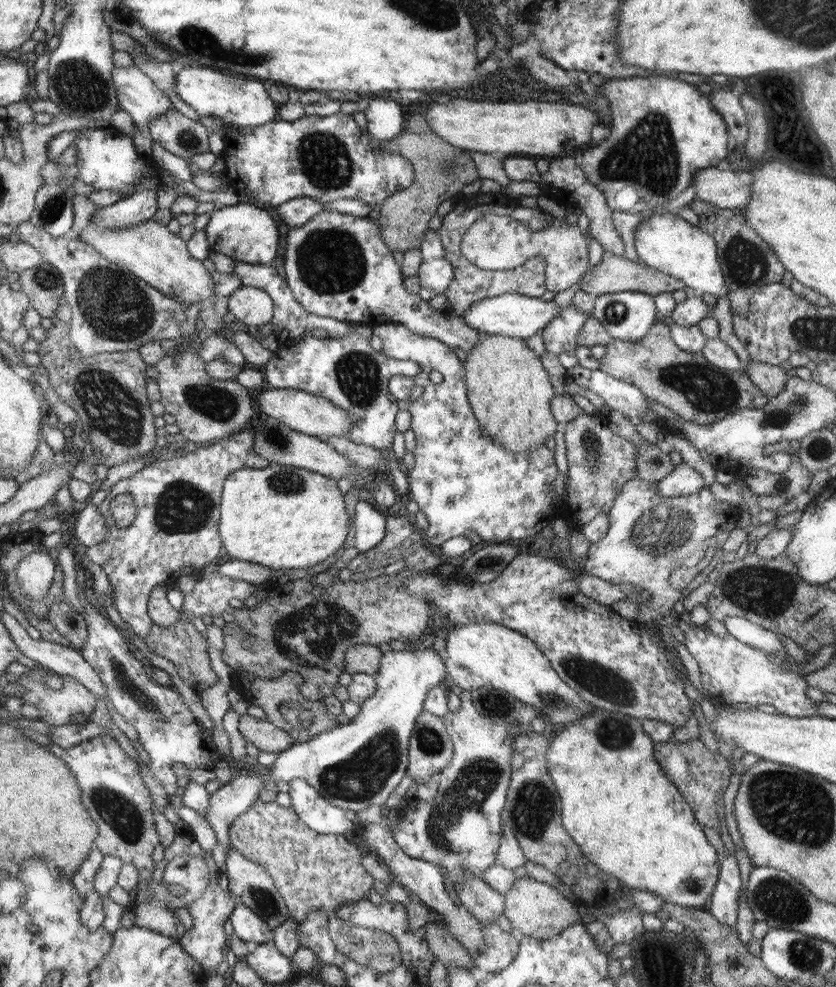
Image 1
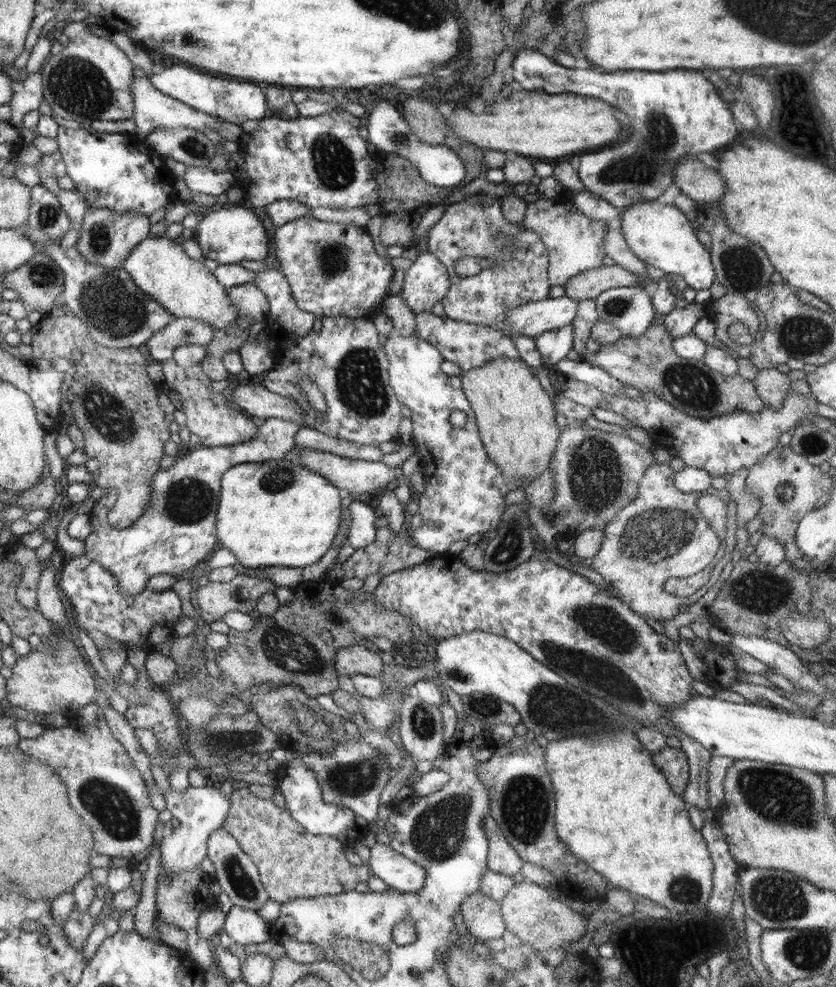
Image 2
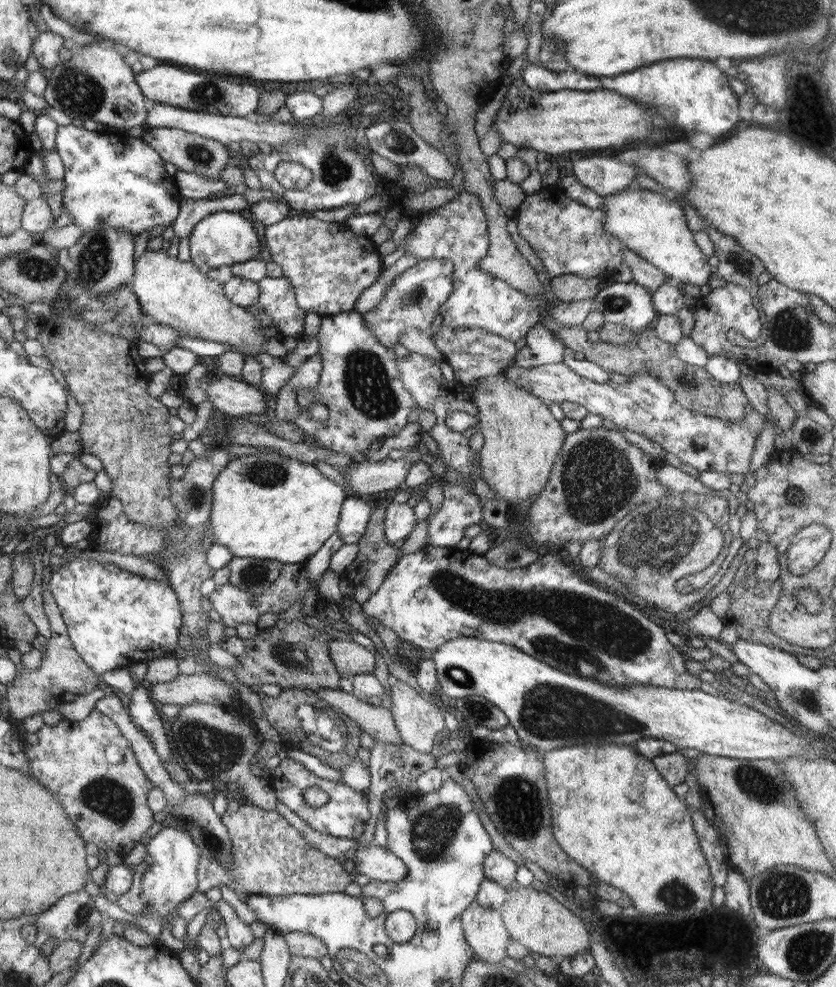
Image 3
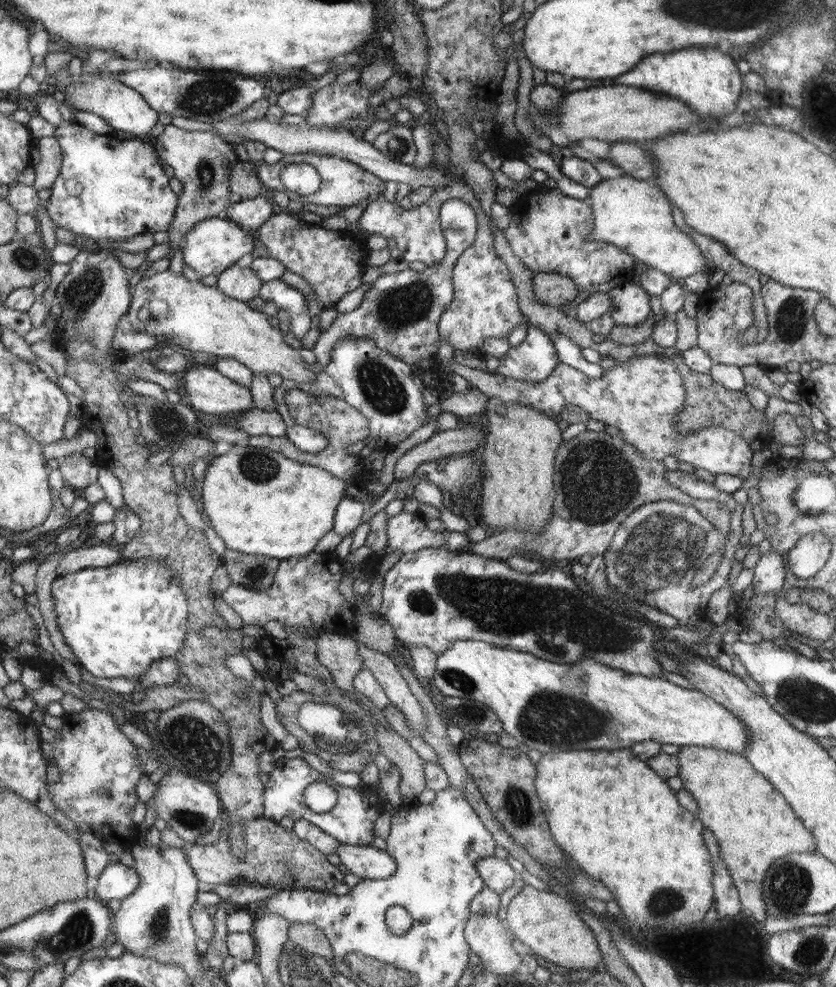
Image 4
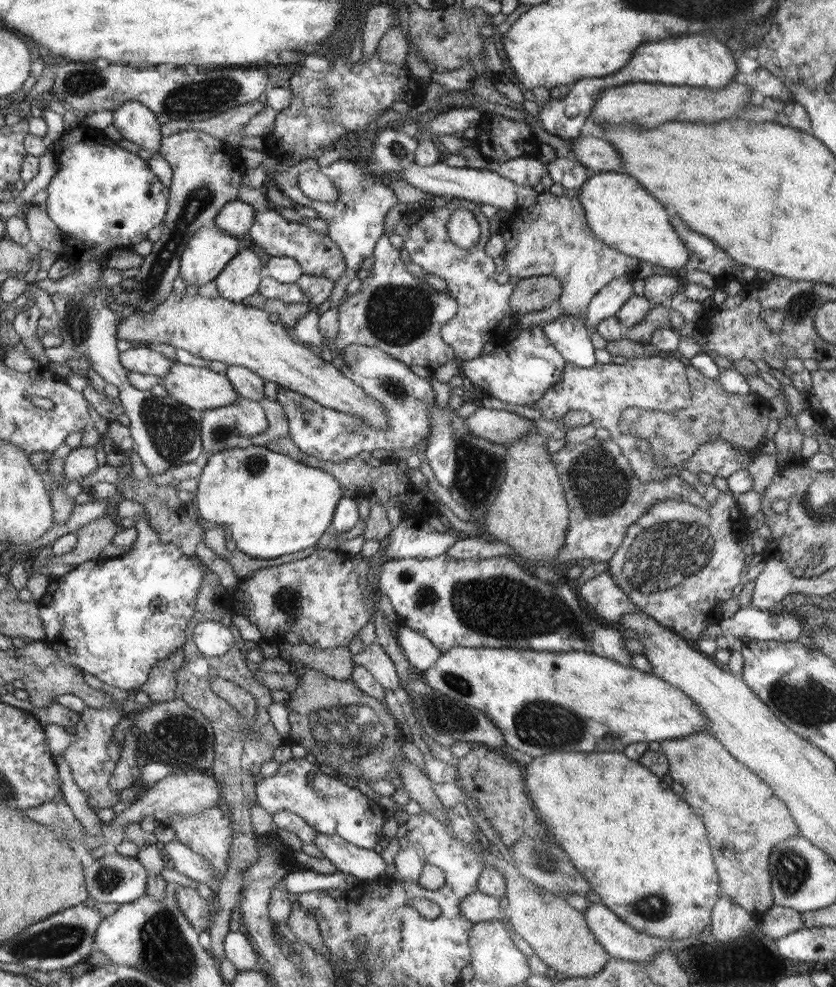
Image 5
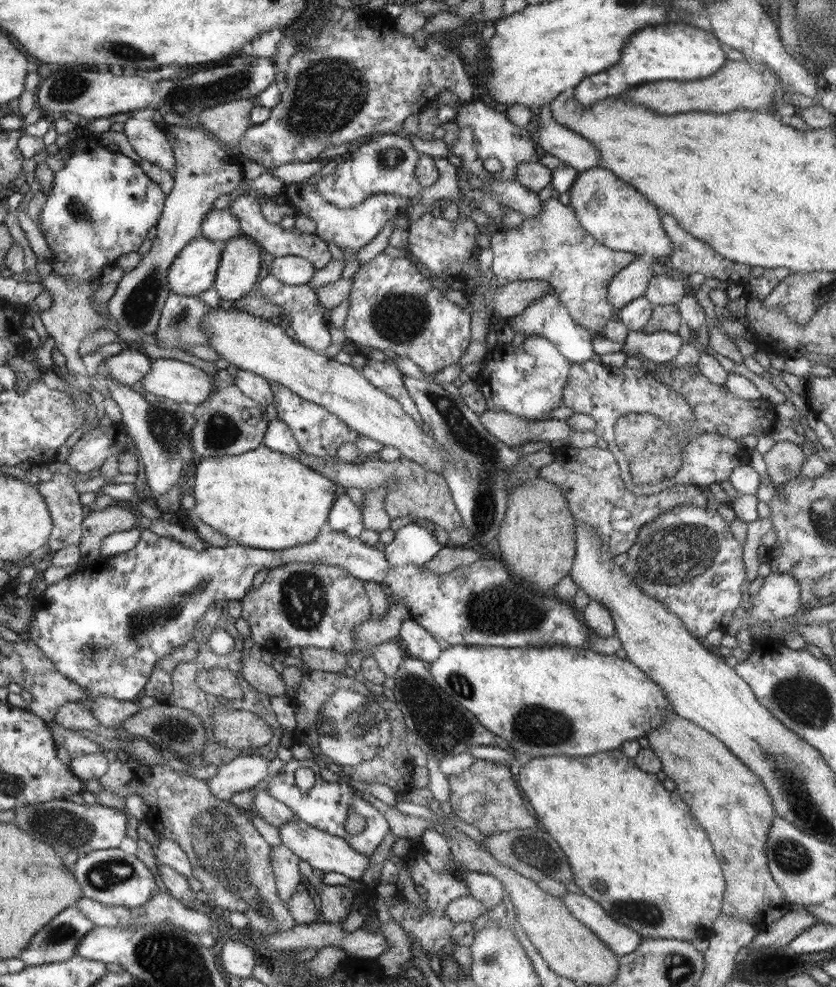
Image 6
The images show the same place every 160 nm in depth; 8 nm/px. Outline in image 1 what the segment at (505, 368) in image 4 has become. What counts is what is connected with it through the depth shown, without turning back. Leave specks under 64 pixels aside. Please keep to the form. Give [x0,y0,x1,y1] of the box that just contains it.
[542,304,593,355]

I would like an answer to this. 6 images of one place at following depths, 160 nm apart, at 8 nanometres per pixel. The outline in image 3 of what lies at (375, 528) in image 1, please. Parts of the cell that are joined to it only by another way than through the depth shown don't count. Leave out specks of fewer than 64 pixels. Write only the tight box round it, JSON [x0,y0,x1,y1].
[338,496,373,544]

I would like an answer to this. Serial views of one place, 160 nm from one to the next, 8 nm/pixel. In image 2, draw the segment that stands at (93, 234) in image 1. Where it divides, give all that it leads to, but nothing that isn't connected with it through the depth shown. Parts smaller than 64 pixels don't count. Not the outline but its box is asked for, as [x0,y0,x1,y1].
[122,238,240,331]

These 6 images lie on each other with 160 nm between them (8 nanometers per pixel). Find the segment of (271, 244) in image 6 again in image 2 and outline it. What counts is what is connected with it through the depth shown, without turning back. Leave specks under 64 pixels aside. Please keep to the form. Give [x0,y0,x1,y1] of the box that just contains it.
[274,214,395,319]

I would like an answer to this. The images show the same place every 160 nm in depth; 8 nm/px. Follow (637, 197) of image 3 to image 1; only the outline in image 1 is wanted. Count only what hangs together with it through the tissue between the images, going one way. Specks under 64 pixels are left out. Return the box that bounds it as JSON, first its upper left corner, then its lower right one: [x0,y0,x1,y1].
[634,214,727,295]

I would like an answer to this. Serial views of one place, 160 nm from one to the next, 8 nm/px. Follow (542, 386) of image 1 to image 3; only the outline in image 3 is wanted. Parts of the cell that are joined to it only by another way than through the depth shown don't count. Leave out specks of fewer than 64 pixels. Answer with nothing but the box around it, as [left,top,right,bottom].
[476,375,567,504]

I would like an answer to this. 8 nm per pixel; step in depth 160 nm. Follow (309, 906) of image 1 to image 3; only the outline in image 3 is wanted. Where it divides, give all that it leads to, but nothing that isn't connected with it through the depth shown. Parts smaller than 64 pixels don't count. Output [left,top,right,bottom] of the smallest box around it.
[197,797,358,896]

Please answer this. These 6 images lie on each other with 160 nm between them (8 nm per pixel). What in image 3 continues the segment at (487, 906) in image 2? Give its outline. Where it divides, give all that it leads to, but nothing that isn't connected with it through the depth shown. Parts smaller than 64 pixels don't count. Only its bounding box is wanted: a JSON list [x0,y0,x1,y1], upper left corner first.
[462,901,511,963]

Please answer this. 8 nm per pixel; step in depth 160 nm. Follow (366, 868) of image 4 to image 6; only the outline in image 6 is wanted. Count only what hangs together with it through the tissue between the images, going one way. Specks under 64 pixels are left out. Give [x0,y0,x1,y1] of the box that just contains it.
[277,817,370,880]

